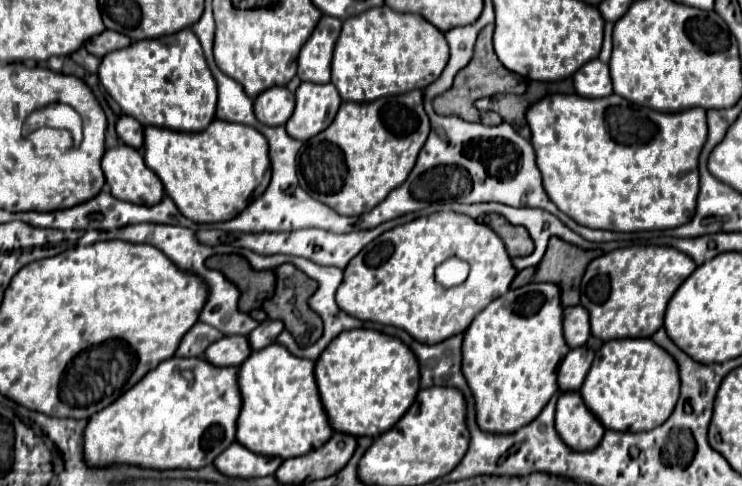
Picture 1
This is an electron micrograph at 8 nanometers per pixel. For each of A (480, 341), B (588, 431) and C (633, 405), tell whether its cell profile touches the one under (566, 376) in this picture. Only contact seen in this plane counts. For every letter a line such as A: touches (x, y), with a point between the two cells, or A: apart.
A: touches (558, 367)
B: touches (569, 390)
C: touches (588, 371)

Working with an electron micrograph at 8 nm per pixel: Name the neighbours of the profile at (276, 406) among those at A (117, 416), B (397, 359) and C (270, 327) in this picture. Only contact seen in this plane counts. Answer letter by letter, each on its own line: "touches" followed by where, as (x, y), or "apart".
A: touches (242, 403)
B: touches (321, 397)
C: touches (264, 347)

